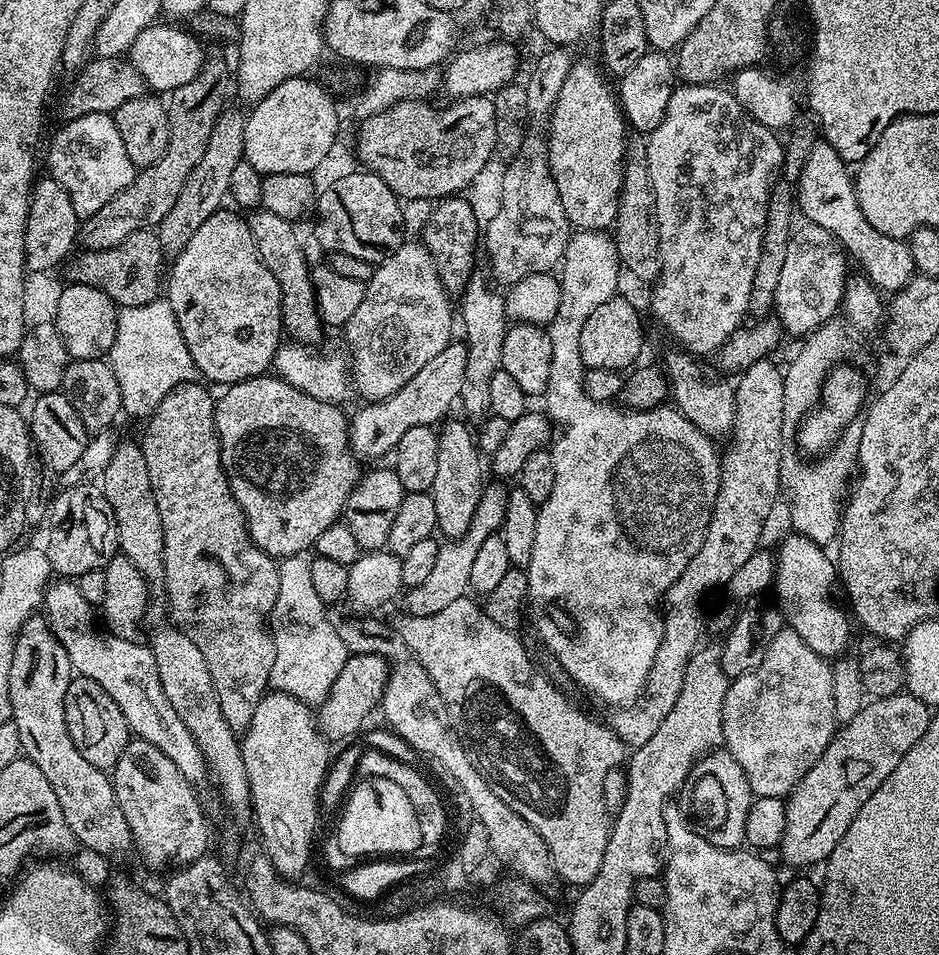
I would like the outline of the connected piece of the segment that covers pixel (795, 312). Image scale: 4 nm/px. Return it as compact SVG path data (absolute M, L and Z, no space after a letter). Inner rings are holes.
M809 222L801 223L793 231L786 248L786 262L779 275L775 319L779 320L781 329L792 336L804 338L816 328L837 315L844 299L844 285L849 270L844 265L845 253L841 243L832 236L830 230Z

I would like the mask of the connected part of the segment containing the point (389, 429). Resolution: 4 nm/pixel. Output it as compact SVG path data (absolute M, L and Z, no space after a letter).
M467 343L448 344L446 350L430 358L430 362L426 362L426 366L422 366L422 370L418 370L418 374L414 374L414 378L410 378L406 386L402 386L402 390L384 400L365 403L365 408L358 409L356 417L353 415L348 425L348 446L352 448L352 455L361 461L376 460L387 452L388 455L395 453L398 442L402 442L402 434L406 434L406 430L423 424L439 425L449 415L447 412L451 410L452 404L454 408L460 399L467 353Z

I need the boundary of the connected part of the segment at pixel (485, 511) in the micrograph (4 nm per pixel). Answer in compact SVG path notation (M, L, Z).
M496 484L490 485L489 488L487 485L481 491L478 510L474 510L474 518L466 534L458 540L441 543L438 562L434 562L434 571L423 580L422 586L407 589L408 610L406 612L408 616L438 614L438 610L446 610L446 606L458 602L458 598L469 595L470 565L474 563L474 557L478 554L482 542L486 542L486 538L497 535L504 528L505 499L505 489L500 489Z

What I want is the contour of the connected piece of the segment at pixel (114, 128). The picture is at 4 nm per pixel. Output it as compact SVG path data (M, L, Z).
M109 113L73 116L67 123L65 128L57 130L48 148L48 168L52 171L49 173L70 194L77 217L87 218L98 214L114 194L126 190L138 169L130 162L115 119Z

